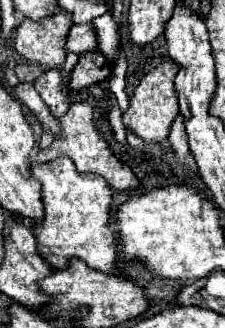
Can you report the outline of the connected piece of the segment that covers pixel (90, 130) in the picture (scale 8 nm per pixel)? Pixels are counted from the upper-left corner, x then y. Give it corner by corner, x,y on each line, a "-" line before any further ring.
87,102
71,104
69,110
59,118
59,124
61,124
61,132
53,140
53,144
45,150
45,162
53,160
53,158
59,158
59,156
67,156
67,158
71,158
75,162
77,172
81,172
81,174
99,174
117,192
133,190
133,188
139,186
139,180
135,178
135,174
113,156
113,152
109,150
109,144
101,136
101,132
97,130
91,104
87,104

